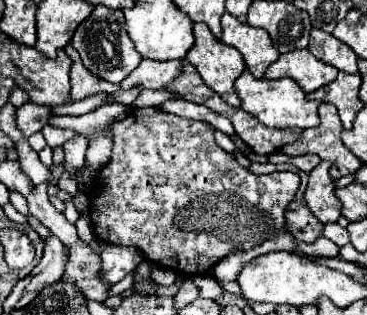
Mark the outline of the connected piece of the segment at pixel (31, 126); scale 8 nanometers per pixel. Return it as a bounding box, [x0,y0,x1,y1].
[17,103,51,137]

